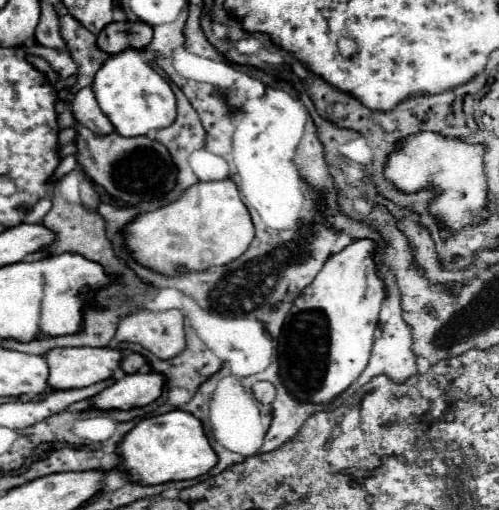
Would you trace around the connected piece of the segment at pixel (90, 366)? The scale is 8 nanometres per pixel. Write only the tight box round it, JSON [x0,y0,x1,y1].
[43,347,119,389]

